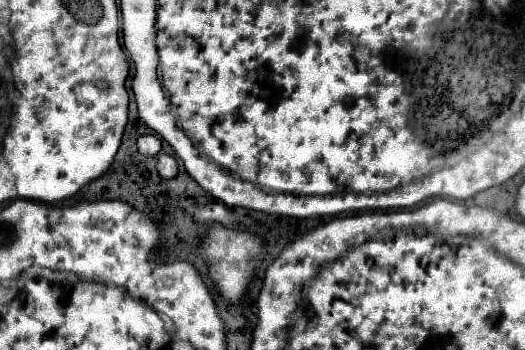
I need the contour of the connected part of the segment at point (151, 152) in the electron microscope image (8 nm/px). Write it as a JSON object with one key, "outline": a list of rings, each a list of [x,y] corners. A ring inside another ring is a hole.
{"outline":[[[145,134],[145,136],[139,136],[137,148],[139,148],[139,152],[141,152],[143,156],[155,156],[155,154],[159,154],[159,150],[161,150],[161,142],[159,142],[159,138],[153,136],[153,134]]]}

